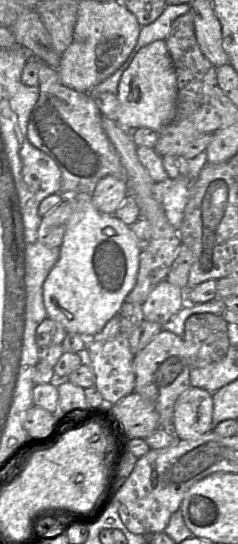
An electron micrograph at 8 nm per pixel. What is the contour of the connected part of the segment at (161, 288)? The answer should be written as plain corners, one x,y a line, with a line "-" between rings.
165,279
148,295
142,304
142,311
145,320
163,325
175,316
185,304
187,304
185,290

